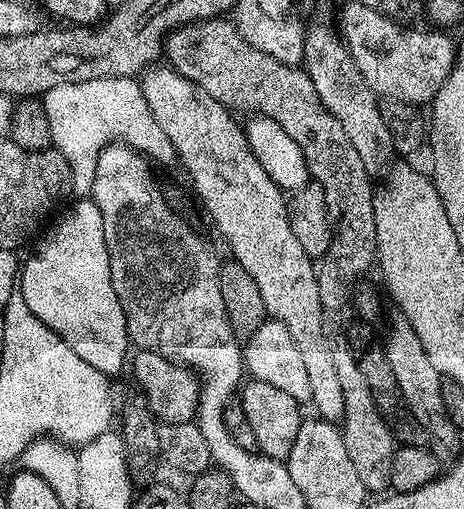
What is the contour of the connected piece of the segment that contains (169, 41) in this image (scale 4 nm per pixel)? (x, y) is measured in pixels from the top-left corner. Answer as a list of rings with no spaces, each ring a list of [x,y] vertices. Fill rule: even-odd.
[[[214,18],[182,24],[165,37],[163,56],[168,67],[207,90],[207,94],[211,94],[211,98],[224,108],[238,113],[253,112],[249,114],[279,122],[279,126],[283,126],[283,130],[287,130],[287,135],[295,141],[295,146],[303,150],[312,183],[323,190],[333,221],[333,241],[325,255],[320,257],[316,269],[319,306],[323,310],[323,338],[327,338],[327,350],[331,350],[335,370],[339,373],[339,387],[343,389],[345,414],[339,421],[341,437],[366,493],[384,493],[391,478],[391,458],[395,447],[393,432],[377,413],[375,398],[371,398],[371,386],[367,386],[363,370],[359,370],[358,357],[355,352],[353,356],[349,349],[349,323],[355,320],[356,280],[369,267],[374,267],[377,258],[373,209],[375,184],[369,181],[372,180],[371,174],[366,171],[364,162],[355,146],[351,146],[335,114],[323,106],[304,67],[284,64],[271,58],[271,54],[263,54],[263,50],[255,50],[251,42],[237,33],[236,23]]]

